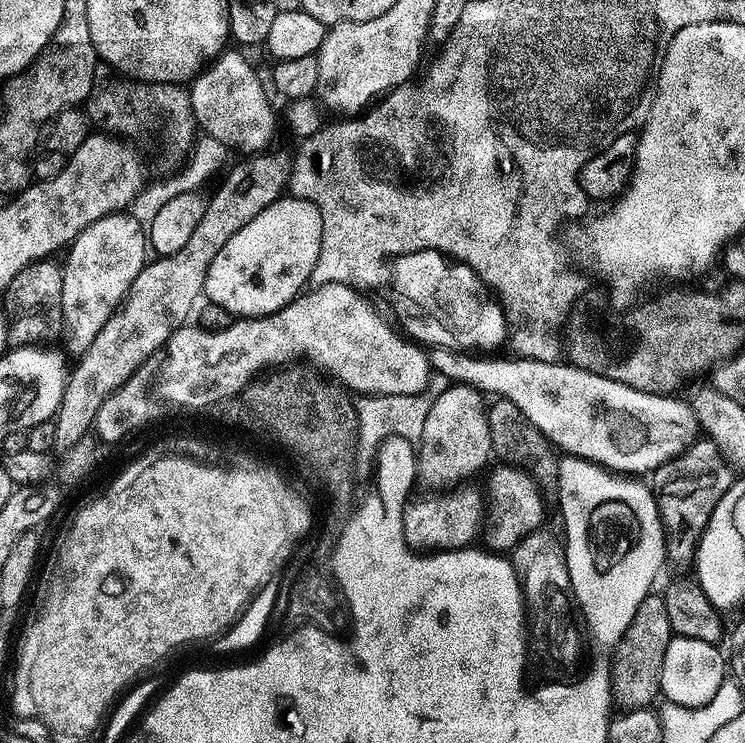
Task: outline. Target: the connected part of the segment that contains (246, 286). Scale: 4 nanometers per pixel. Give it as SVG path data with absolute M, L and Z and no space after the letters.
M285 194L262 214L250 218L210 262L204 296L207 303L230 310L233 317L268 316L305 291L322 246L322 214L314 202Z

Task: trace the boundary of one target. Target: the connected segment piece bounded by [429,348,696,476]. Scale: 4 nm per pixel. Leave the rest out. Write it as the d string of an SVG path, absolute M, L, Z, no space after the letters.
M435 348L429 353L429 363L449 383L470 385L518 406L527 420L565 455L582 457L623 475L646 476L684 452L694 438L695 416L685 399L640 391L571 362L473 356L456 349Z

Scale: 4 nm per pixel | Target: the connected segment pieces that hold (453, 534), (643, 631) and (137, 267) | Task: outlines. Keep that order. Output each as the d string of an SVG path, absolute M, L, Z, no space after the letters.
M465 482L447 490L428 490L425 496L413 495L402 514L408 544L417 550L451 550L475 545L486 524L486 496L474 485Z
M649 594L634 610L626 634L622 634L620 643L614 649L612 659L612 695L617 705L629 708L644 708L651 705L652 699L662 692L662 673L666 668L668 647L674 643L674 633L670 618L666 614L666 602L663 595Z
M116 212L113 216L86 226L86 230L82 230L82 234L78 234L67 249L68 257L62 260L62 314L69 353L85 352L90 342L98 338L98 330L106 326L112 313L128 295L134 278L138 278L144 268L146 228L143 223L139 224L134 217L128 215Z

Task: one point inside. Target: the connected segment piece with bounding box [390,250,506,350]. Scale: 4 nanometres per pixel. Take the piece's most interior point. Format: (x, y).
(449, 293)

